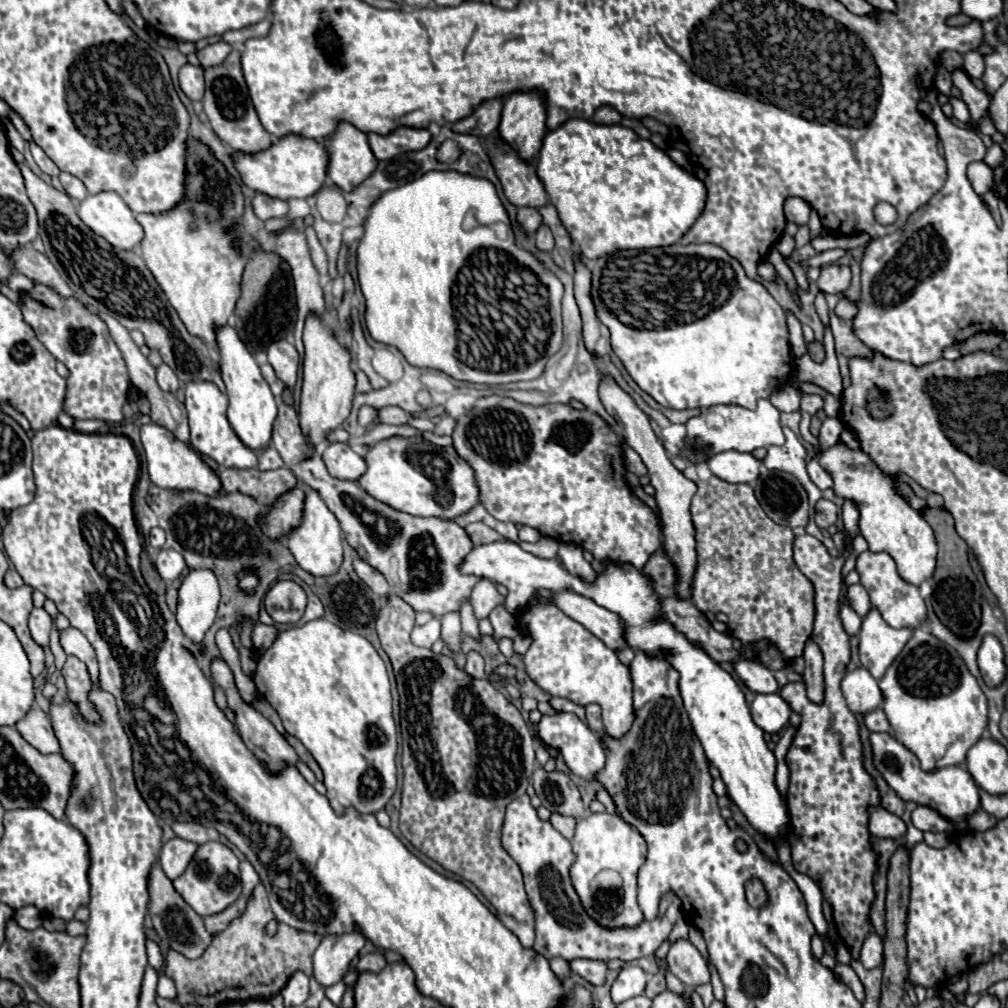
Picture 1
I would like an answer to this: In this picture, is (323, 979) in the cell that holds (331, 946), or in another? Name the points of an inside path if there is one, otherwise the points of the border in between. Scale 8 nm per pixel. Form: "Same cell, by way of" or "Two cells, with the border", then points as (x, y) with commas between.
Same cell, by way of (322, 962)

